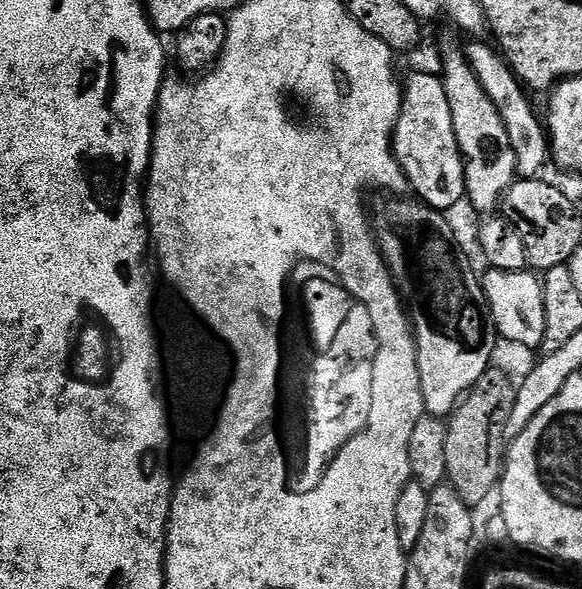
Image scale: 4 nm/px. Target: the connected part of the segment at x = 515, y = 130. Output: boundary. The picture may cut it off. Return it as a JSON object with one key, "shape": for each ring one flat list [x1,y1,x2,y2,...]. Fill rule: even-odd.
{"shape":[[473,42,465,48,465,57,469,59,469,64,475,70,475,74,479,78,479,82,483,86,483,90,491,98,491,102,495,102,495,106,499,110,499,114,503,118,503,126,507,126,507,138,511,138,511,146,515,150,515,158,517,159,517,175,521,178,537,178,542,175,541,172,545,168,545,163,551,160,551,145,547,135,546,125,537,117,537,112,533,109,533,104,528,100,526,89,523,87,517,75,514,74,512,68,506,62,505,57,492,43,477,44,481,42]]}

